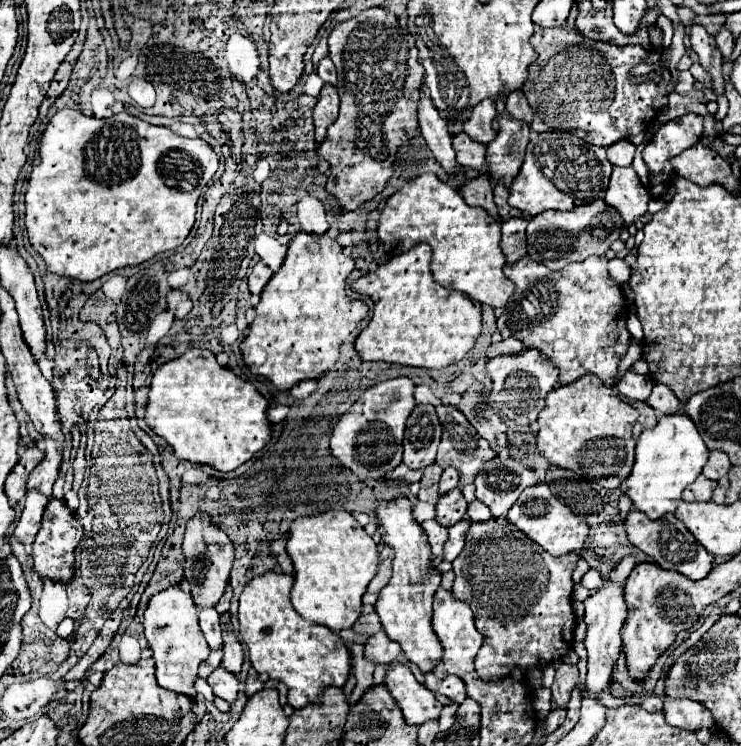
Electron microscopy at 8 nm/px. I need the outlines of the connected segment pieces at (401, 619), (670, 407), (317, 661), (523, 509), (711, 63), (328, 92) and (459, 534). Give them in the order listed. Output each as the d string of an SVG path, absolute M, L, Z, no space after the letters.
M398 497L390 503L378 505L378 517L380 527L384 529L382 541L390 545L396 553L394 557L394 573L388 581L388 585L380 591L380 599L376 603L376 613L380 617L380 623L384 627L384 633L400 643L406 659L426 675L434 671L438 661L442 659L442 645L432 629L432 601L436 595L436 589L440 587L440 575L436 569L430 569L430 543L426 541L426 533L422 533L422 527L414 521L410 501L406 497Z
M654 385L652 395L648 397L646 403L652 409L656 409L656 413L660 413L660 415L670 415L670 413L680 411L678 397L674 397L674 393L670 393L670 389L666 385Z
M268 571L254 577L240 595L240 635L250 651L256 671L266 671L270 679L288 685L288 703L294 709L316 701L326 685L342 687L350 673L350 651L342 639L322 625L314 625L294 611L290 605L290 587L294 577L288 573Z
M546 483L540 485L532 485L528 489L524 489L518 497L518 501L512 505L512 509L508 511L508 521L518 525L520 531L524 531L532 541L536 541L540 547L544 547L548 553L552 555L566 555L566 553L577 553L579 555L578 567L572 574L572 580L575 585L580 583L580 579L588 573L588 563L582 558L581 553L584 549L584 541L588 537L588 523L582 515L572 513L570 507L566 507L564 503L560 503L550 487Z
M692 25L690 27L690 43L692 49L696 51L700 65L712 75L714 79L714 89L718 95L724 93L724 79L722 79L722 53L716 47L716 41L712 35L706 33L706 29L702 25Z
M324 85L320 91L320 99L314 107L314 125L316 125L316 143L322 143L326 139L326 129L336 121L338 117L340 99L332 85Z
M458 521L456 525L452 525L448 529L448 541L446 541L444 553L442 553L444 561L454 561L458 557L458 553L464 547L464 537L466 537L468 527L470 527L470 521Z

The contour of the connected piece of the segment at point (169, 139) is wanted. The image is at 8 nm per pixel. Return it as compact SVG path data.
M62 109L46 125L38 151L40 151L40 165L32 169L30 181L28 181L28 191L26 191L26 231L28 231L28 239L30 239L32 247L42 255L46 269L50 273L66 275L66 277L72 277L72 279L78 279L78 281L100 279L102 275L108 275L116 269L140 265L140 263L152 259L158 253L172 251L178 245L182 245L184 239L188 237L194 221L196 221L196 217L194 217L196 215L196 201L202 195L202 189L210 183L210 179L214 177L214 173L218 169L218 155L214 153L214 149L206 141L202 141L198 137L196 139L180 137L174 131L170 131L168 127L148 125L148 123L140 121L138 117L132 117L128 113L118 113L118 115L112 115L110 119L96 119L96 117L86 117L80 111Z

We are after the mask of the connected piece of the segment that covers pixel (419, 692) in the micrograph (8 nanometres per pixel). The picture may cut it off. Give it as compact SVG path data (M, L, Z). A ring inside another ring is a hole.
M398 659L392 661L388 665L384 685L402 709L402 715L408 725L422 725L428 719L438 719L442 703L434 697L430 689L416 681L408 665L400 663Z

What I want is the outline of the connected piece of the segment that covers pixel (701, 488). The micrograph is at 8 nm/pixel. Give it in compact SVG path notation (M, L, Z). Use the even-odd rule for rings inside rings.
M700 475L694 483L690 483L690 485L684 489L682 499L684 499L684 501L710 501L714 487L716 487L716 481L710 481L710 479L706 479L704 475Z

